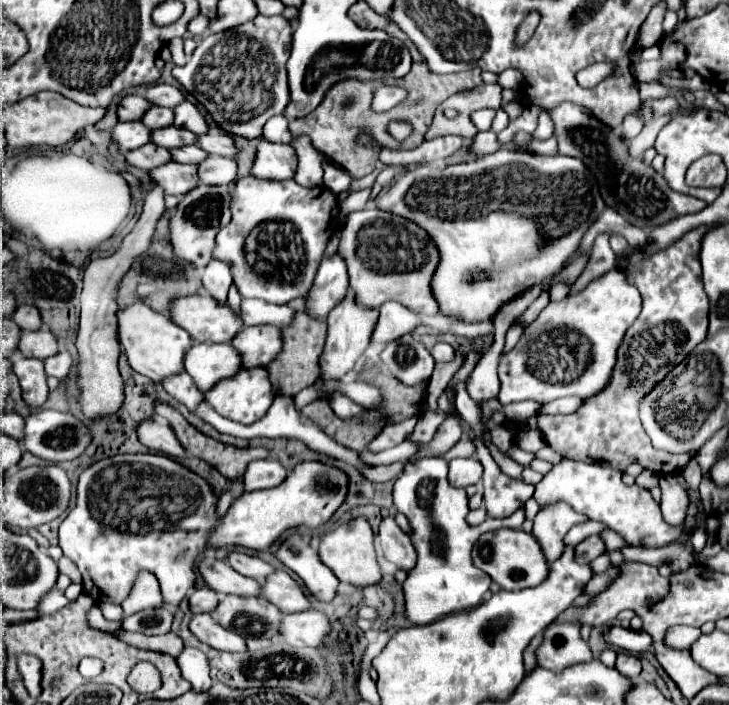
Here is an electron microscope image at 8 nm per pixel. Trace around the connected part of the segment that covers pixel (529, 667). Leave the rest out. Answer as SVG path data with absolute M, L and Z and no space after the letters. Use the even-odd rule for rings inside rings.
M544 633L536 635L536 637L532 639L532 643L530 643L530 645L526 647L526 651L524 651L524 667L526 667L526 675L538 667L538 661L536 661L536 649L542 645L542 639L544 639Z

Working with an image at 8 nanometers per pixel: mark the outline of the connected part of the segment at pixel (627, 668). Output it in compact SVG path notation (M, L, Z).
M620 651L618 657L616 657L616 669L622 675L630 677L630 679L638 679L638 675L640 675L640 657Z

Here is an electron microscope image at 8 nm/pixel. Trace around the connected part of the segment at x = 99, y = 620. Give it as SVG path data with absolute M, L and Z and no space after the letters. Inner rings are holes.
M95 604L88 613L88 621L90 625L96 629L114 632L121 629L123 618L119 621L109 621L104 618L98 605Z

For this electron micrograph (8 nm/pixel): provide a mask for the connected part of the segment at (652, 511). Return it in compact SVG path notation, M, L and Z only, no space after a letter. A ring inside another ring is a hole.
M562 459L536 485L534 497L548 503L566 501L576 513L590 517L592 521L606 523L610 529L620 533L632 547L664 547L682 535L682 527L672 527L662 519L660 505L652 499L648 489L638 485L626 485L622 481L622 473L618 469L612 469L610 465Z

